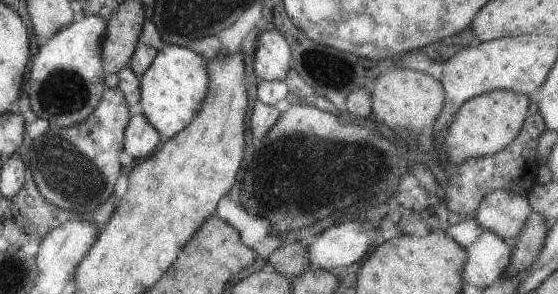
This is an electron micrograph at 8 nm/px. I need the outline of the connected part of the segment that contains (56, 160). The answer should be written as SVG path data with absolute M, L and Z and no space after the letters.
M116 87L106 88L94 110L83 121L64 128L50 124L41 137L32 141L28 149L28 169L44 201L58 209L88 213L108 200L121 169L119 155L123 134L131 117L127 107Z

